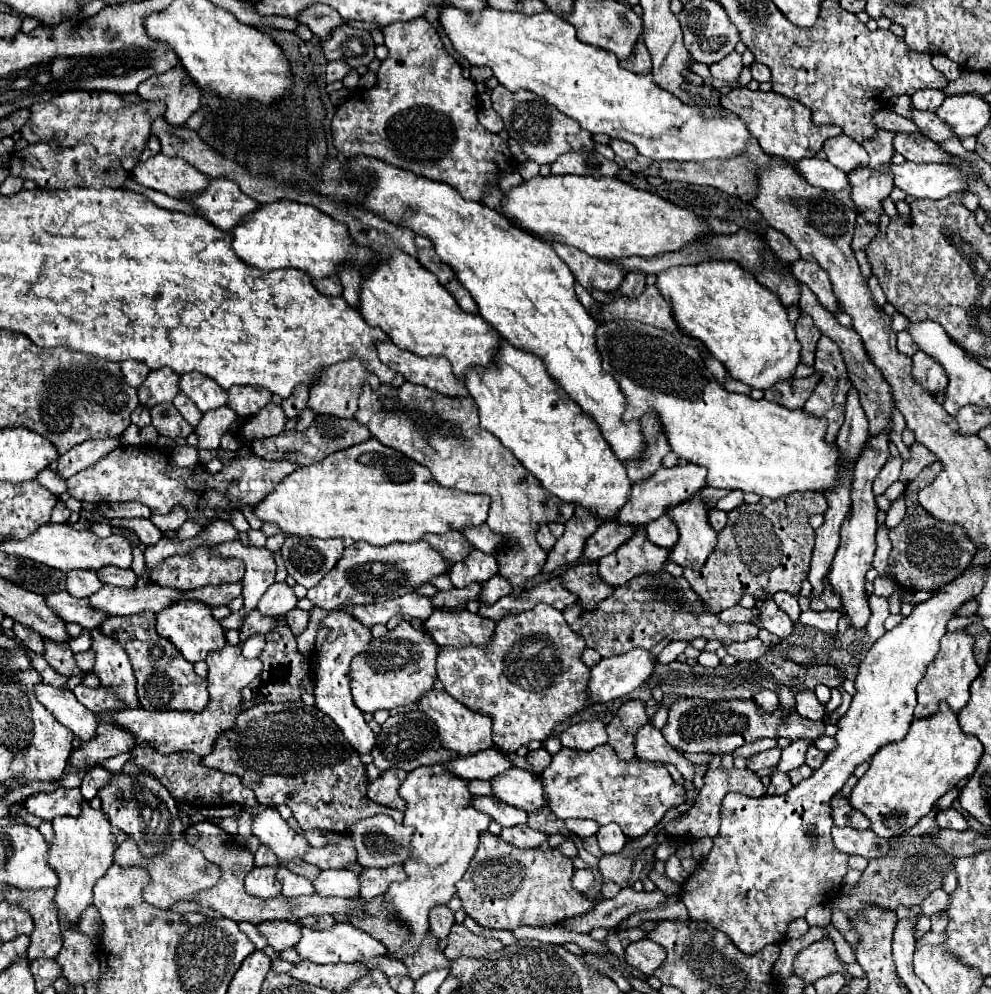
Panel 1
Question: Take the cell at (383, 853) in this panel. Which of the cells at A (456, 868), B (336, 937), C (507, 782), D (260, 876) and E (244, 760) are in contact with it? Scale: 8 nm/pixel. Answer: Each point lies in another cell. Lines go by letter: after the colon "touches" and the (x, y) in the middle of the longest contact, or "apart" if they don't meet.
A: touches (410, 841)
B: apart
C: apart
D: apart
E: touches (372, 816)

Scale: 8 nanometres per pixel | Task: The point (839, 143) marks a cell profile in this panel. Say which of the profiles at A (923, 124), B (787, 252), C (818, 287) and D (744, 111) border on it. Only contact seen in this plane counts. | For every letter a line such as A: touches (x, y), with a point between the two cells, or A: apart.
A: apart
B: apart
C: apart
D: touches (828, 138)

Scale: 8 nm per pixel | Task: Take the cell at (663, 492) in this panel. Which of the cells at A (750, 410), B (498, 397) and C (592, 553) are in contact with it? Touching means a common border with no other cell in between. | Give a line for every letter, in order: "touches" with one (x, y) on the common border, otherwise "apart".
A: touches (700, 466)
B: touches (625, 503)
C: touches (625, 524)

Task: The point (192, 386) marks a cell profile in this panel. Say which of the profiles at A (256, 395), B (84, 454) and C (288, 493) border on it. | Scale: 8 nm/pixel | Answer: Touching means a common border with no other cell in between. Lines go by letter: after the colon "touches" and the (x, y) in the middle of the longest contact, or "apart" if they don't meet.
A: touches (227, 397)
B: apart
C: apart

